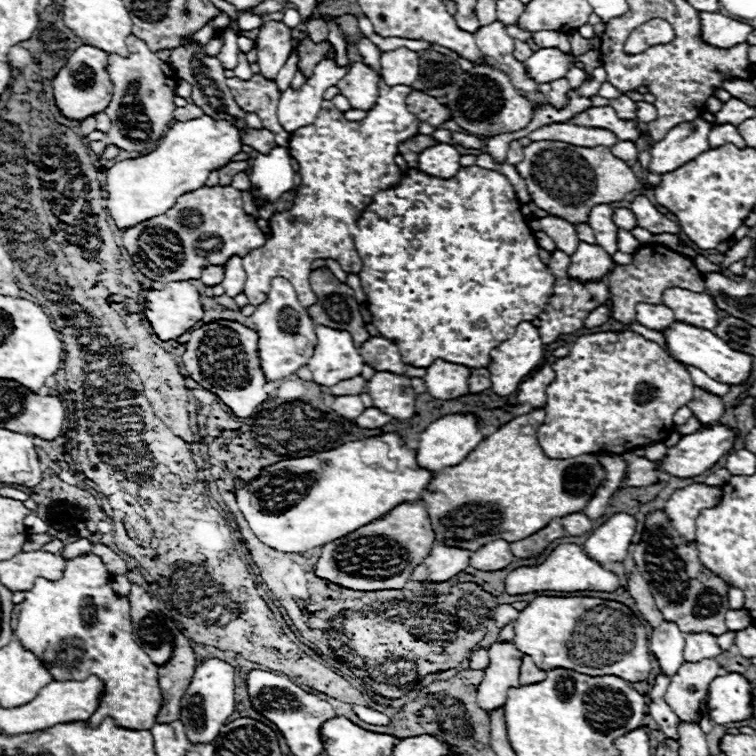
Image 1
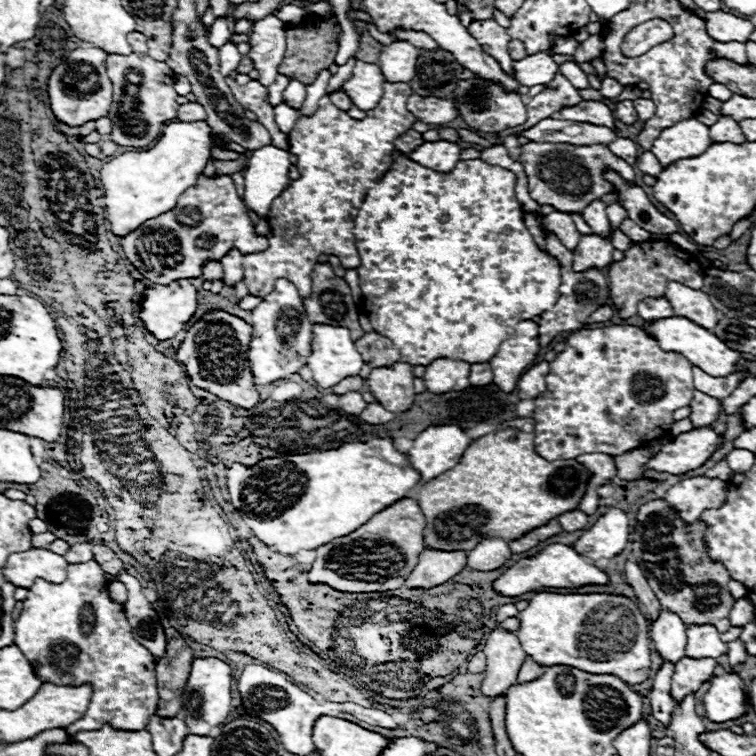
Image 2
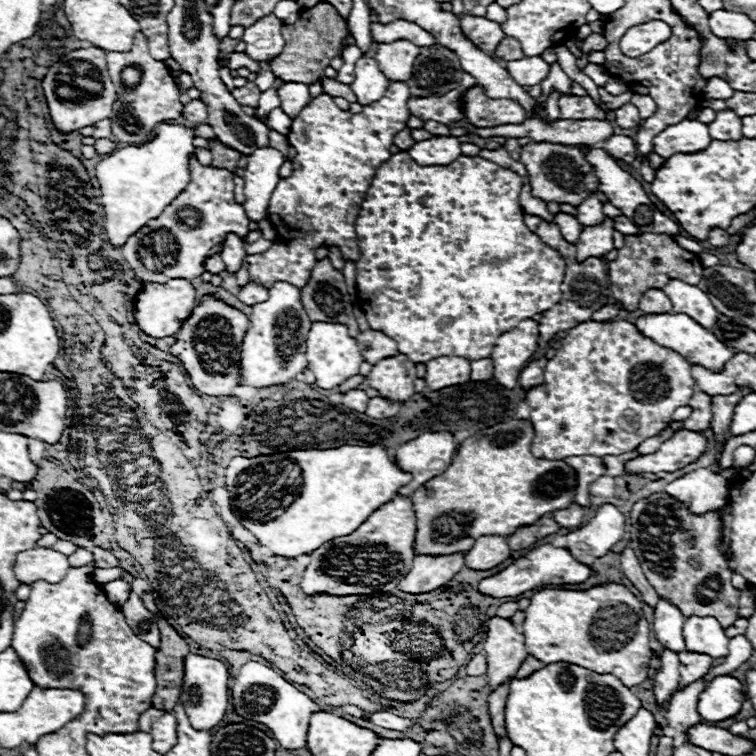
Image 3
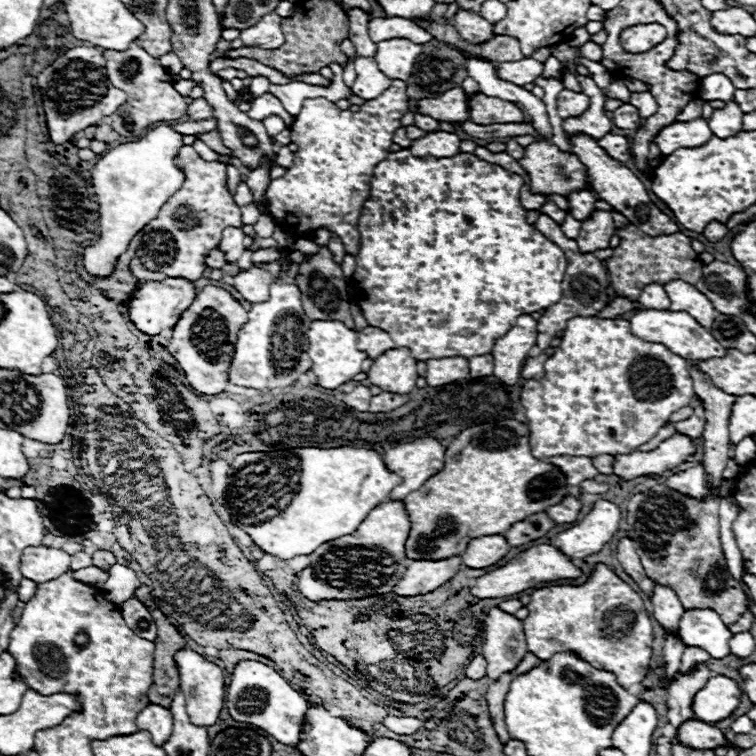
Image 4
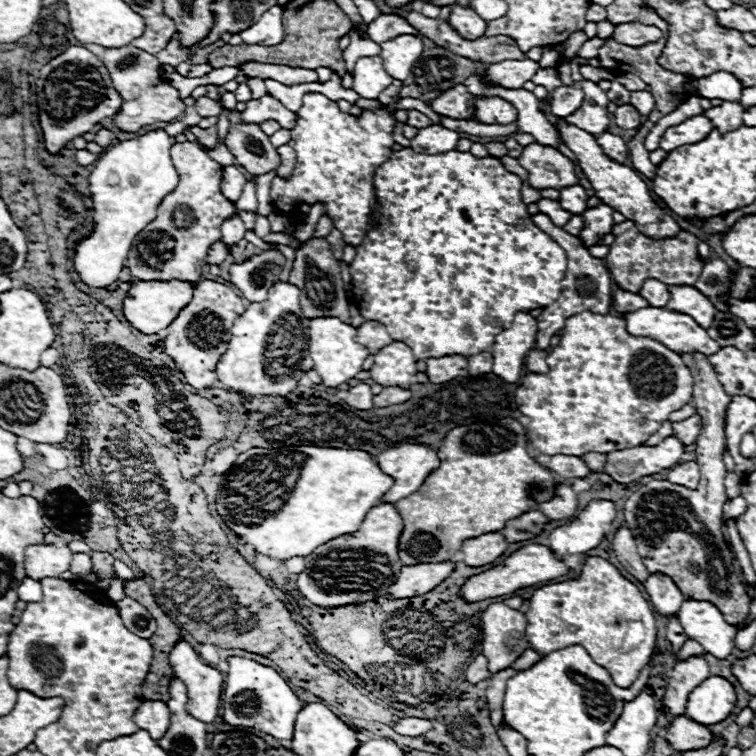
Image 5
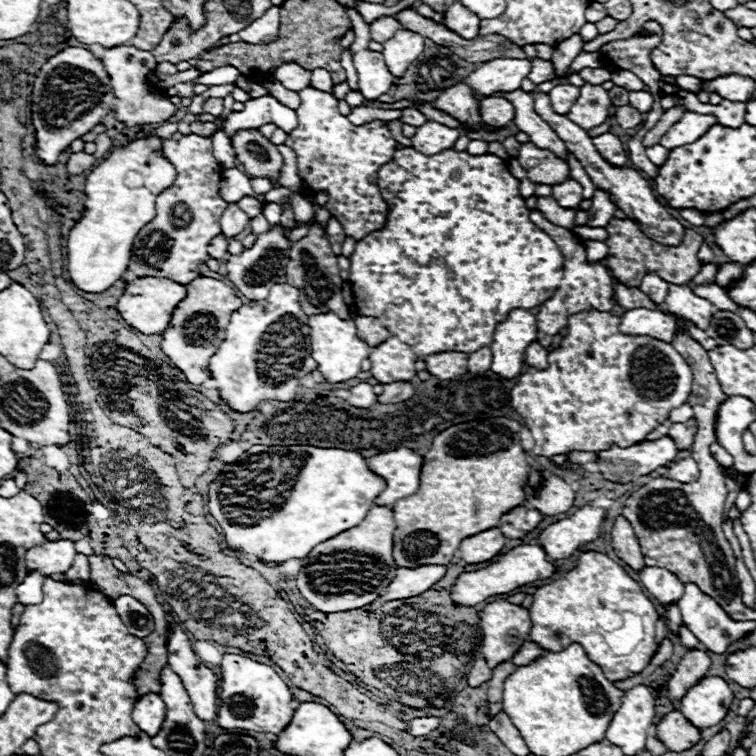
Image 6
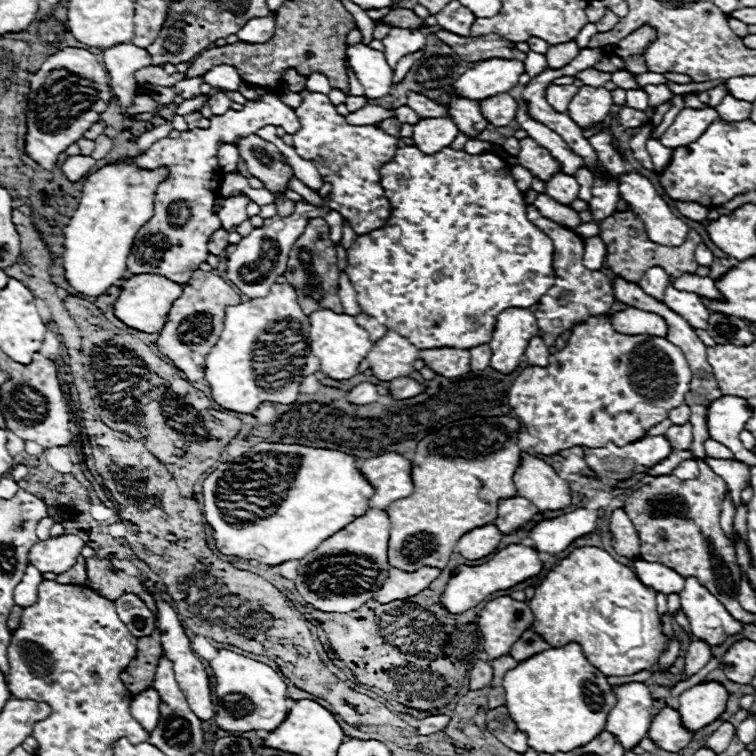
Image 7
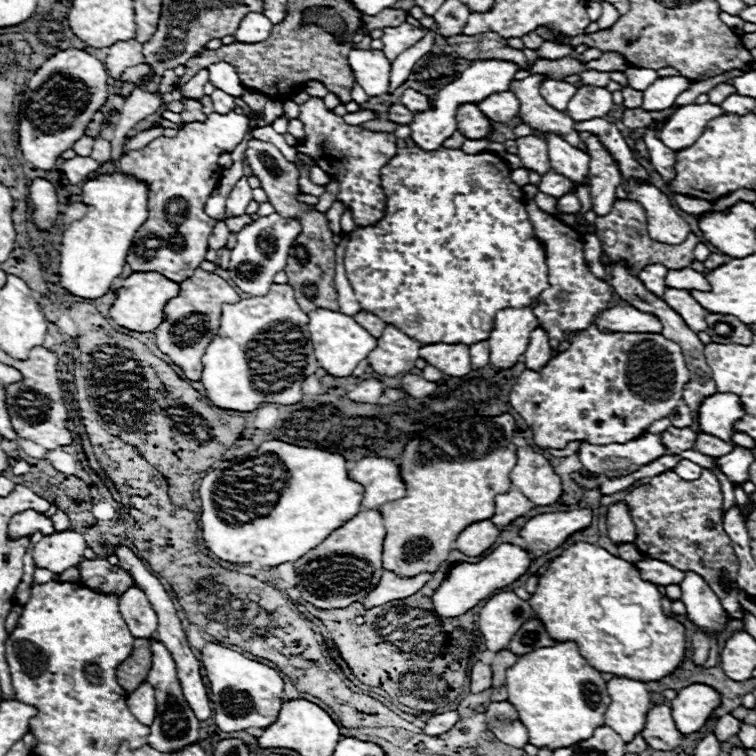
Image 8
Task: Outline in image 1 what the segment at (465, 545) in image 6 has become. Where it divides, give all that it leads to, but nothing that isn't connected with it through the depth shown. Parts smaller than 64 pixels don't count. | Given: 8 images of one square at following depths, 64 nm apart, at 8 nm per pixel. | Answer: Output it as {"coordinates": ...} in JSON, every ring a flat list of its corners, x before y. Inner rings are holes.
{"coordinates":[[492,540,472,552,470,566,476,570,494,572,494,570,506,568,512,560,514,560,514,556,510,552,508,542,506,540]]}

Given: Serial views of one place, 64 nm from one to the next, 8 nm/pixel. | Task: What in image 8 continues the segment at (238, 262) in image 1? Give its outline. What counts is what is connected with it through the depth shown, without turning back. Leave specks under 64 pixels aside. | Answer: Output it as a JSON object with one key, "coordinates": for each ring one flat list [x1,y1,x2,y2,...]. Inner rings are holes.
{"coordinates":[[242,176,236,186,232,188,228,200,226,200,226,216,238,216,244,214,248,202,252,200,252,188,248,184,248,178]]}

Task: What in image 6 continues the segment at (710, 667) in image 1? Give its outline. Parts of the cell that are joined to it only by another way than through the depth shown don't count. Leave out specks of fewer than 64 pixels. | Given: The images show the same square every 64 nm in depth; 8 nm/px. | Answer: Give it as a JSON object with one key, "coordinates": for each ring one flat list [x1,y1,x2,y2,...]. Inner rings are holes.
{"coordinates":[[684,622,680,624,680,638,682,638,682,644,684,644,686,648,704,648,704,646,700,646,700,642,696,640,696,636,692,636,692,632,686,628]]}

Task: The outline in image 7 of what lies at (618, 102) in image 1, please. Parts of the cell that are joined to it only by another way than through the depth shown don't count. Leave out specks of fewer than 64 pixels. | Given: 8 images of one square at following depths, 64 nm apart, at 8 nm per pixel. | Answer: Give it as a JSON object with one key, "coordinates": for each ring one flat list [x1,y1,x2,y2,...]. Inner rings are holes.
{"coordinates":[[622,106,622,108,620,108,620,114,618,114,618,122,620,122,624,128,640,128,640,126,648,124,650,118,648,118,646,112,640,112,640,110]]}

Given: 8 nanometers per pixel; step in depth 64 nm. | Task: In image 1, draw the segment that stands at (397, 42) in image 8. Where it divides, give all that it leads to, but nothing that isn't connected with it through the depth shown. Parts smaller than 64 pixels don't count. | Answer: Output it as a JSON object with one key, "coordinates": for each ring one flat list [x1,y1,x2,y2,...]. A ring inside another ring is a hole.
{"coordinates":[[404,46,390,52,382,52,380,76,388,86,410,86,418,78,418,54]]}

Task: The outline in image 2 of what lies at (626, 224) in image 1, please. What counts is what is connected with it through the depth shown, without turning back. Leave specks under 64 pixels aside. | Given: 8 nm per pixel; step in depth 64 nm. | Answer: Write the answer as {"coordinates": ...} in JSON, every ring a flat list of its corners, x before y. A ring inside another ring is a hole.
{"coordinates":[[610,204,610,206,606,206,606,214,608,214,608,220,610,220,610,224,612,224,614,228,620,226,620,222,628,216,626,210,624,210,622,206,618,206,618,204]]}

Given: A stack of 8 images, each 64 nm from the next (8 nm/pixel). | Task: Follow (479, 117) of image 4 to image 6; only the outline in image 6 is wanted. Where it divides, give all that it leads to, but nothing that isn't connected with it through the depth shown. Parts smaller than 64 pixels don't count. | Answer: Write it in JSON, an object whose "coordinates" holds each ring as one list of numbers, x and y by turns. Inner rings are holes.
{"coordinates":[[488,96,480,100,480,116,484,124,504,128,508,122,514,120,514,106,502,96]]}

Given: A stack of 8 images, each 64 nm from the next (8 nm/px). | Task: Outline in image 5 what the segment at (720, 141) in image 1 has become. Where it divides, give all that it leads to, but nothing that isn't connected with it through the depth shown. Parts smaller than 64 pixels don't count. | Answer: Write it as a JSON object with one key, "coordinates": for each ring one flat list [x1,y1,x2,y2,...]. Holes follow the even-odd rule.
{"coordinates":[[722,102,722,106,712,106,702,114,708,116,714,128,718,128,720,132,732,132,742,126,744,106,740,102]]}

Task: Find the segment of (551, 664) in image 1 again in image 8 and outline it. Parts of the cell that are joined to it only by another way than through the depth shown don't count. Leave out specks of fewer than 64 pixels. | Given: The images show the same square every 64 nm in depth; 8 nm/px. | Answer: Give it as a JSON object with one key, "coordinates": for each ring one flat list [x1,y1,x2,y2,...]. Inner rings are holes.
{"coordinates":[[574,542,540,574,538,588,528,602,532,604,534,614,544,622,552,640,576,640,576,644,580,644,580,654,592,668,622,678,654,682,678,670,686,656,686,628,678,616,664,614,660,600,658,588,652,582,642,580,642,574,634,564,616,558,596,544]]}

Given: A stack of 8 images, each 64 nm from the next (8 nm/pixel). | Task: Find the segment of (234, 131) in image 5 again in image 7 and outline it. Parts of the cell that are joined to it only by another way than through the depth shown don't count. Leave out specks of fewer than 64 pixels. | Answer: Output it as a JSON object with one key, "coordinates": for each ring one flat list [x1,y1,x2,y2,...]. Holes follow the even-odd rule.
{"coordinates":[[256,134,240,138,238,150,240,150,240,158,248,166,248,172,254,178,262,180,266,190,276,194,274,204,278,214,292,214,294,202,284,196,284,190,288,190,288,180,294,176,294,170,286,162,282,152,272,142,266,142]]}

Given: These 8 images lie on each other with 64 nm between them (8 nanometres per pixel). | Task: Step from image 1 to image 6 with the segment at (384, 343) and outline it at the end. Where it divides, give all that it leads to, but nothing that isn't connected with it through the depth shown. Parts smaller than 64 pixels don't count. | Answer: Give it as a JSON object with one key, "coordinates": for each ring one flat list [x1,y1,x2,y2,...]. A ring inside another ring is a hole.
{"coordinates":[[356,316,356,328,360,328,360,338,364,338,370,346,376,346,380,342,384,342,390,332,376,320,370,316]]}

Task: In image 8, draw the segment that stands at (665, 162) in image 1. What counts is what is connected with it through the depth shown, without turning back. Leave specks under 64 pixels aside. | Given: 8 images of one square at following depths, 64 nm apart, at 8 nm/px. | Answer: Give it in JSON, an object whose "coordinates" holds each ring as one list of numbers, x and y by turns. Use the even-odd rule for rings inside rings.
{"coordinates":[[710,102,682,106,670,116,666,126,660,130,660,140,674,152,678,152,680,148,688,148,688,144,694,144,702,136,708,120,718,118,722,114,722,108]]}

